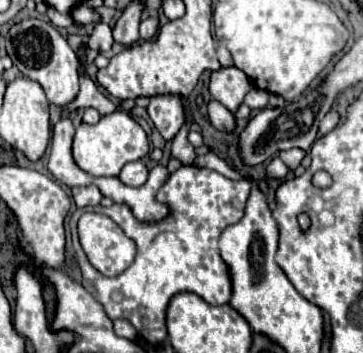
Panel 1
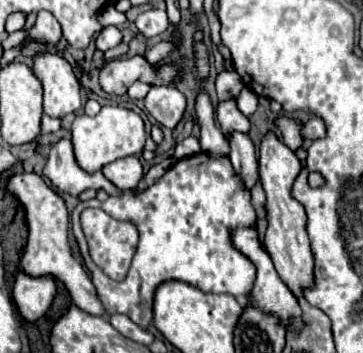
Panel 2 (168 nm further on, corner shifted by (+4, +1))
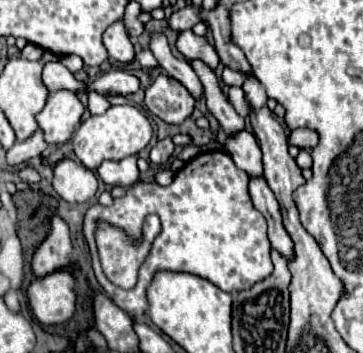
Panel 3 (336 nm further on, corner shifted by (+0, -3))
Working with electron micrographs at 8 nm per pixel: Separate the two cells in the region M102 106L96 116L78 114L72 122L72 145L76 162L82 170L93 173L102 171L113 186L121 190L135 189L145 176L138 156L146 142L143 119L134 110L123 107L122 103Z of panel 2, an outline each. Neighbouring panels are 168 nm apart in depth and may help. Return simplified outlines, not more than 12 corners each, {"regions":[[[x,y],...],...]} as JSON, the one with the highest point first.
{"regions":[[[122,103],[78,114],[72,145],[93,173],[142,154],[143,119]],[[137,155],[102,167],[121,190],[135,189],[145,176]]]}

